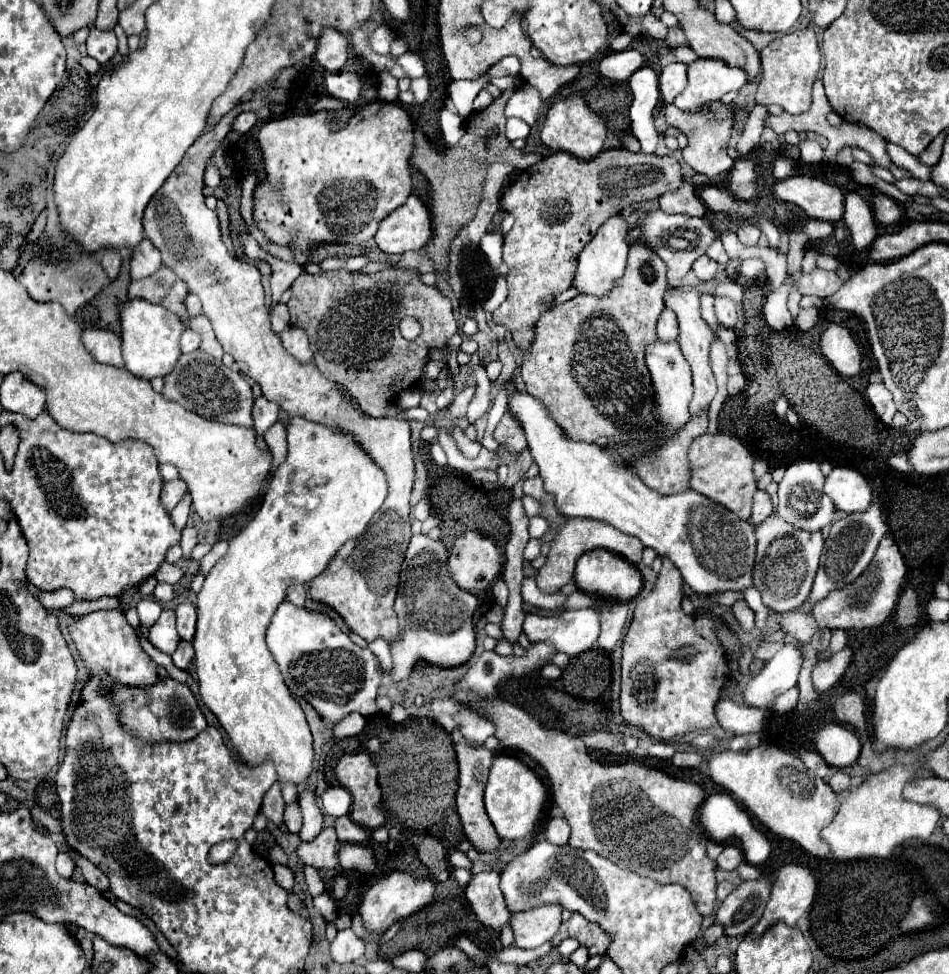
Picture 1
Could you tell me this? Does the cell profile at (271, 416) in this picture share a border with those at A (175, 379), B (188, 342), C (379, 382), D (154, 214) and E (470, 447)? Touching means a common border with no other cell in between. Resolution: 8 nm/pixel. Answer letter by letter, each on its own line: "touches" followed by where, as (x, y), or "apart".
A: touches (250, 413)
B: apart
C: apart
D: touches (271, 401)
E: apart

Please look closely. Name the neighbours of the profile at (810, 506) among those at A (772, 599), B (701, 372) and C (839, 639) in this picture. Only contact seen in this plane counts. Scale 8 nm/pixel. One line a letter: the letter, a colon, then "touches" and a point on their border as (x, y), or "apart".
A: touches (795, 525)
B: apart
C: apart

